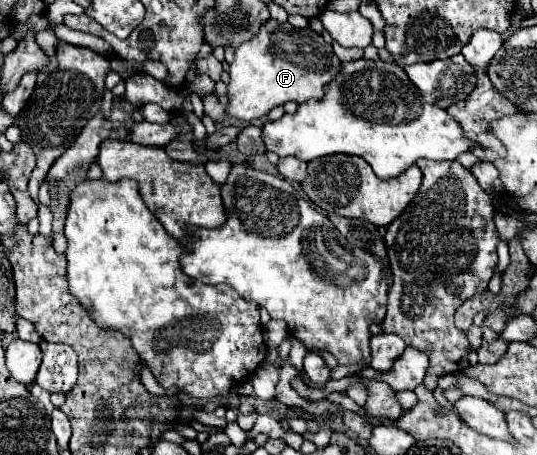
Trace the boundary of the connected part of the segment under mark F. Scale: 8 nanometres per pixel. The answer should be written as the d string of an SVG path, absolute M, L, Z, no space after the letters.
M268 19L260 25L258 33L236 47L234 61L230 63L230 83L228 83L228 105L226 115L240 121L262 119L266 113L286 101L304 103L308 99L320 99L324 95L324 85L336 75L340 61L322 35L310 27L298 29L288 21L278 23Z

